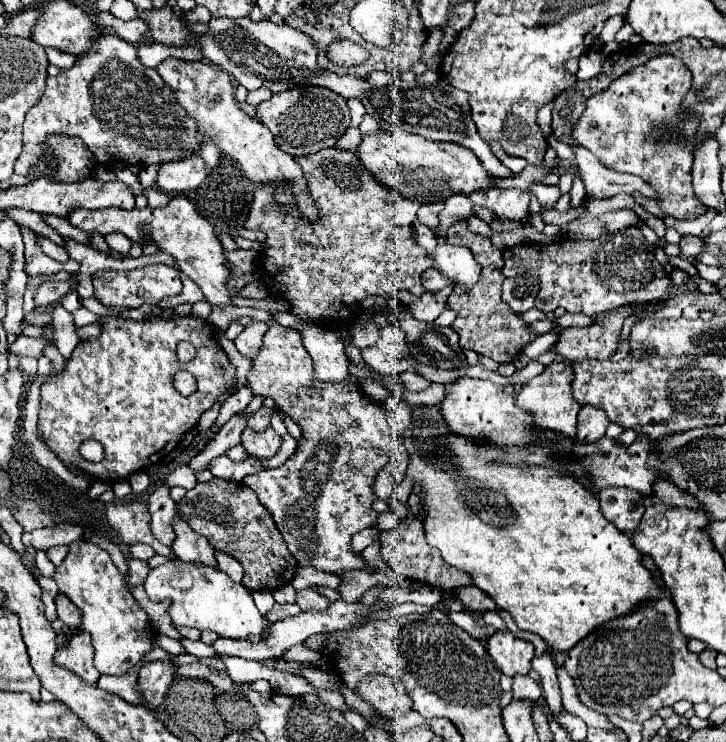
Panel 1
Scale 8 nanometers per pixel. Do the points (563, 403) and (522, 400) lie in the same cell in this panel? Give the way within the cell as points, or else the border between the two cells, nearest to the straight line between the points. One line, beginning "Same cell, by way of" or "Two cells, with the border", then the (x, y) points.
Same cell, by way of (543, 404)

